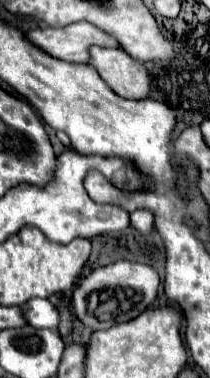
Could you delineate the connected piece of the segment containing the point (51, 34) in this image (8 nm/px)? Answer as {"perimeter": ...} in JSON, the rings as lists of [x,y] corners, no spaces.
{"perimeter":[[[89,22],[69,24],[65,28],[35,28],[27,32],[27,38],[43,48],[47,54],[71,62],[89,62],[89,48],[93,44],[119,48],[119,42],[113,36]]]}

